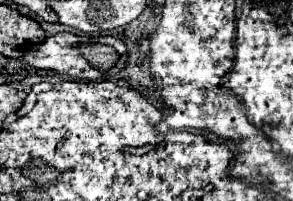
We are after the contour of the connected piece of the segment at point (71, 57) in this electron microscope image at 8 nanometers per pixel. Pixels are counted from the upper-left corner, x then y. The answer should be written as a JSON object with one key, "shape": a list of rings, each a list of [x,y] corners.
{"shape":[[[56,33],[52,37],[46,37],[40,45],[34,45],[34,55],[24,53],[22,61],[36,69],[48,69],[64,77],[96,81],[102,77],[102,71],[90,67],[88,61],[76,51],[76,45],[86,41],[90,39],[72,33]]]}

